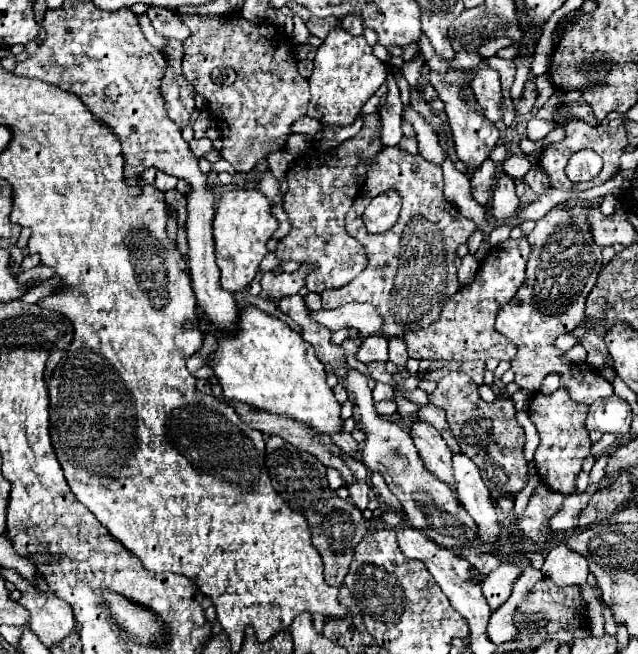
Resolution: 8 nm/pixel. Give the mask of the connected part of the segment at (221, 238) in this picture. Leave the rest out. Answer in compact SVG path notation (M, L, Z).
M233 188L219 200L213 220L215 258L221 272L221 288L229 292L245 290L259 270L259 262L267 254L267 240L277 230L277 220L271 214L271 202L259 190Z

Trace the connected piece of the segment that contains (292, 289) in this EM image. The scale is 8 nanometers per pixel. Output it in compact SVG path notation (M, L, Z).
M301 264L299 270L293 272L293 274L287 274L287 272L283 272L283 274L267 272L267 274L263 274L263 278L261 278L261 286L263 286L263 290L265 290L269 296L273 296L275 300L279 300L279 298L283 298L283 296L297 294L297 292L305 286L305 276L307 276L309 272L313 272L315 268L317 268L315 264Z

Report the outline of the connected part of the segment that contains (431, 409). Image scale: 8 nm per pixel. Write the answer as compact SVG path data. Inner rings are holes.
M427 404L427 406L421 406L421 408L419 408L419 420L431 424L431 426L445 438L445 442L447 442L449 448L451 448L451 452L461 454L461 448L459 448L457 440L455 440L453 434L449 432L449 424L447 424L447 420L445 420L445 412L441 412L441 410L439 410L437 406L433 406L433 404Z

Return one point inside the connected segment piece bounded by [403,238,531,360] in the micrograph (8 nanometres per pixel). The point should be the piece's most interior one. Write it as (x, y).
(464, 330)

